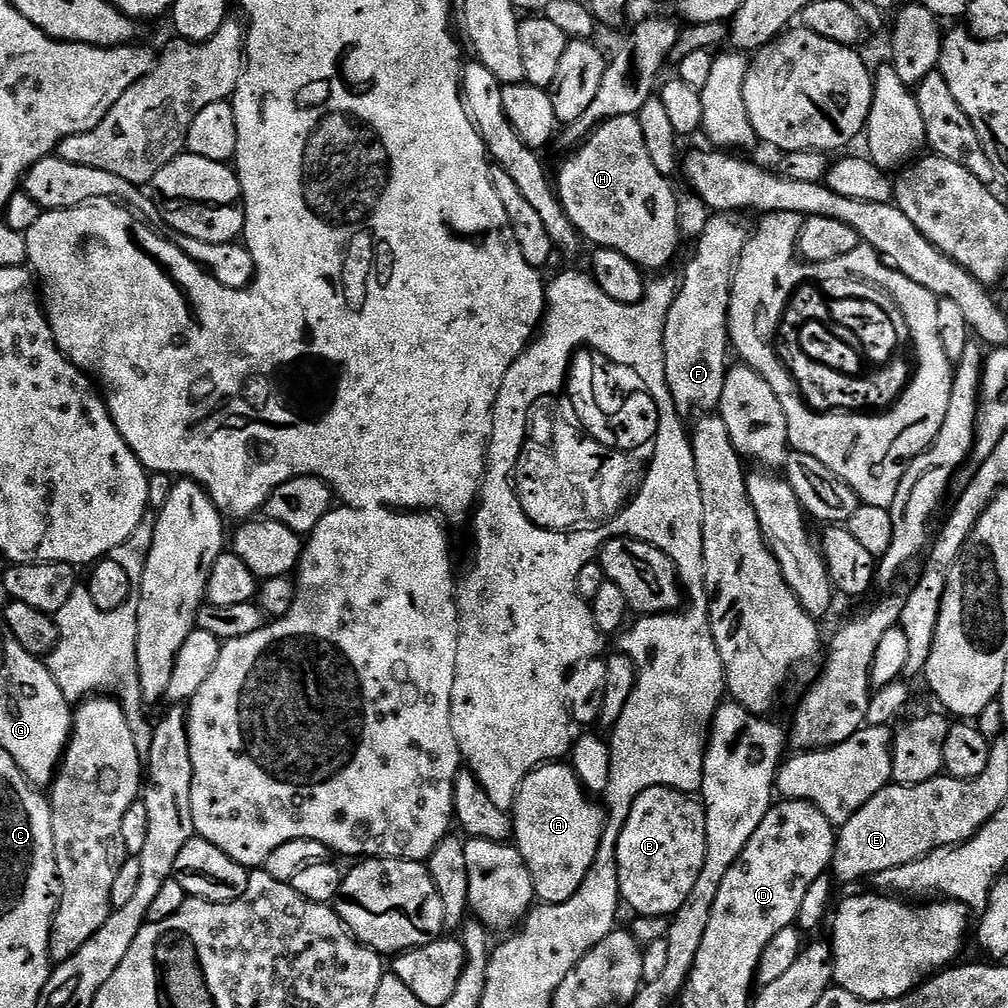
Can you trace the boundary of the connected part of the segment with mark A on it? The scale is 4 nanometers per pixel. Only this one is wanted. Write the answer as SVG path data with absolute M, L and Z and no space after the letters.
M568 762L542 764L522 782L516 804L510 809L514 847L522 854L536 887L536 900L545 904L566 902L582 886L606 823L606 812L592 800L584 783Z

